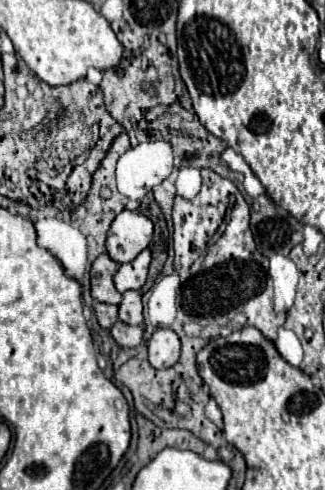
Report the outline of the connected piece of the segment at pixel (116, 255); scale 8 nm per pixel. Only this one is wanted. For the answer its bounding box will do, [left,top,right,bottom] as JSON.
[106,211,152,263]

